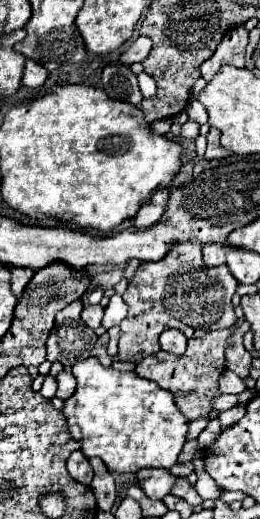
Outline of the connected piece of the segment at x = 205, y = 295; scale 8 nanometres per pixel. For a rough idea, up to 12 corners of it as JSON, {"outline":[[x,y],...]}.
{"outline":[[178,243],[128,283],[118,361],[238,321],[238,281]]}

